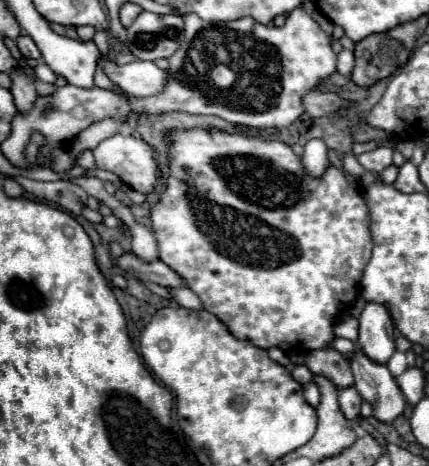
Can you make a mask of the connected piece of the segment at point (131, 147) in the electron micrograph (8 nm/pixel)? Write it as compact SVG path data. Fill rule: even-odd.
M116 133L116 135L104 139L102 145L98 145L92 153L96 157L98 169L108 169L108 171L116 173L134 191L152 193L156 189L156 183L160 181L160 171L158 171L158 161L154 157L154 149L138 137Z

